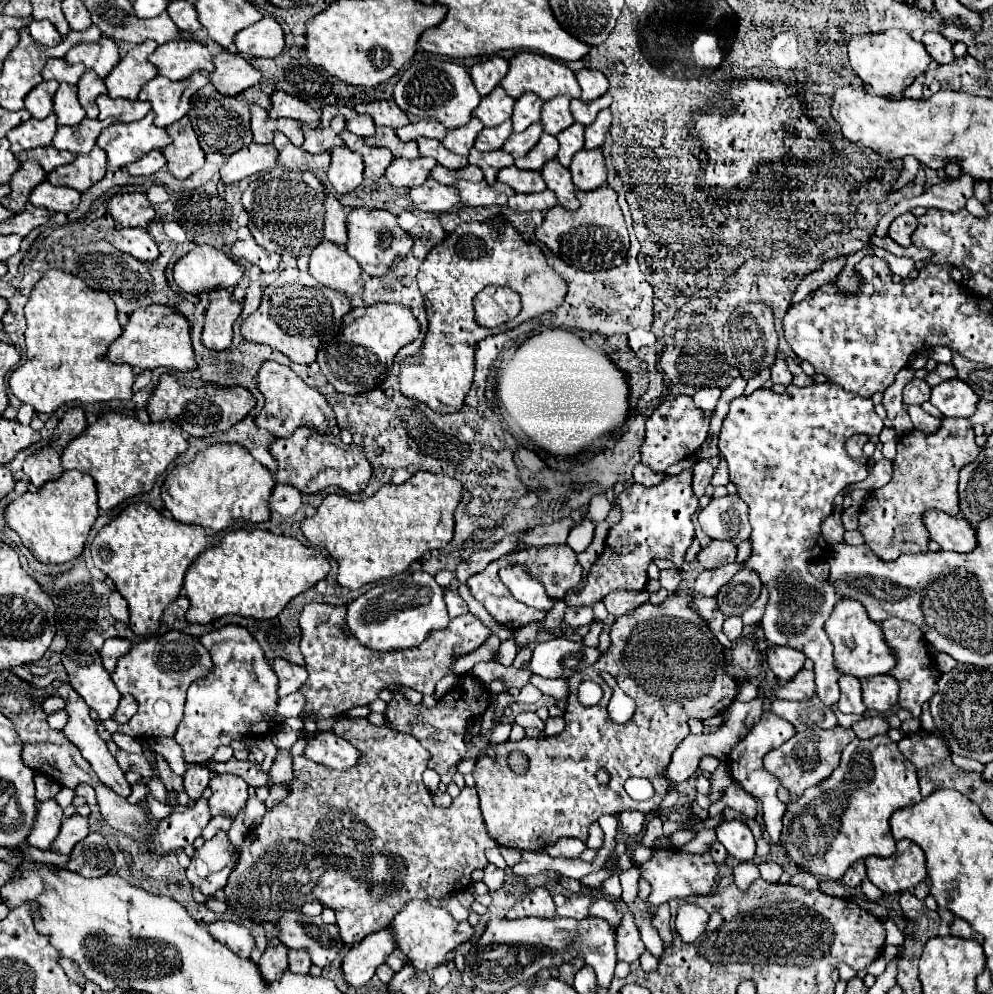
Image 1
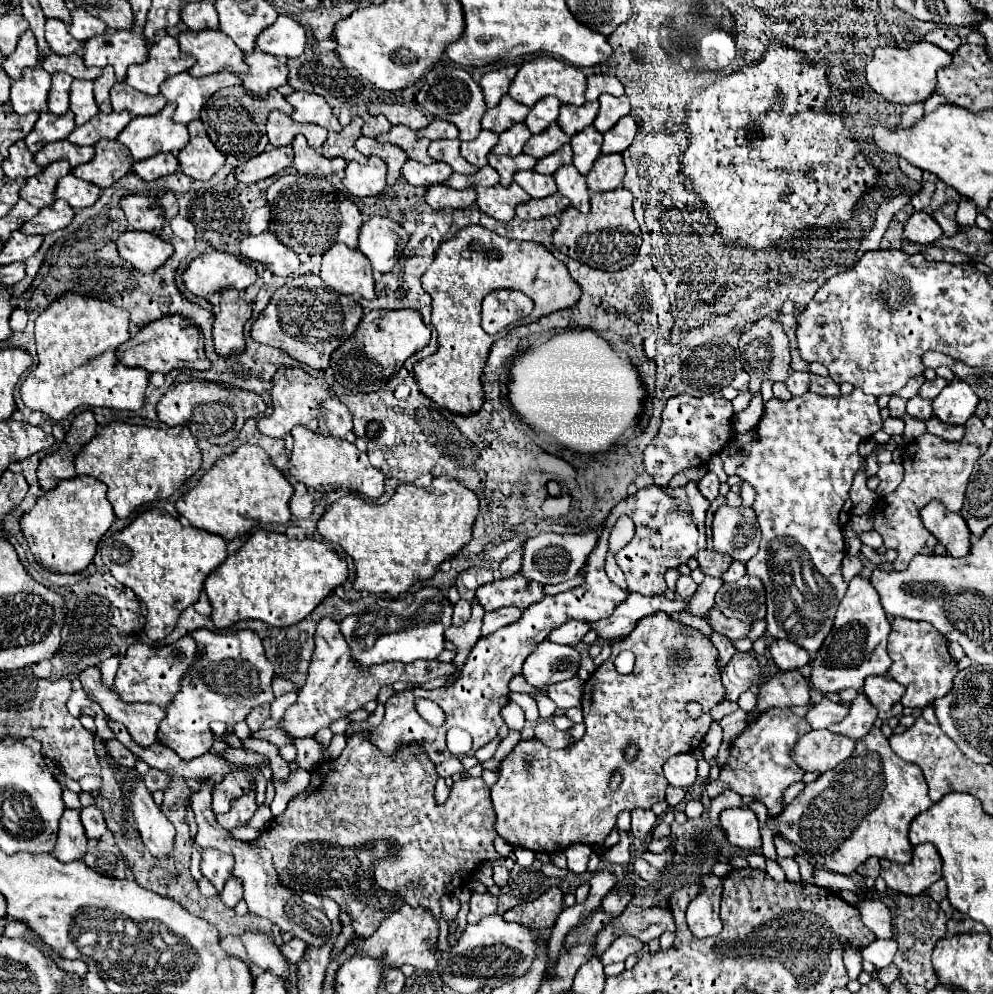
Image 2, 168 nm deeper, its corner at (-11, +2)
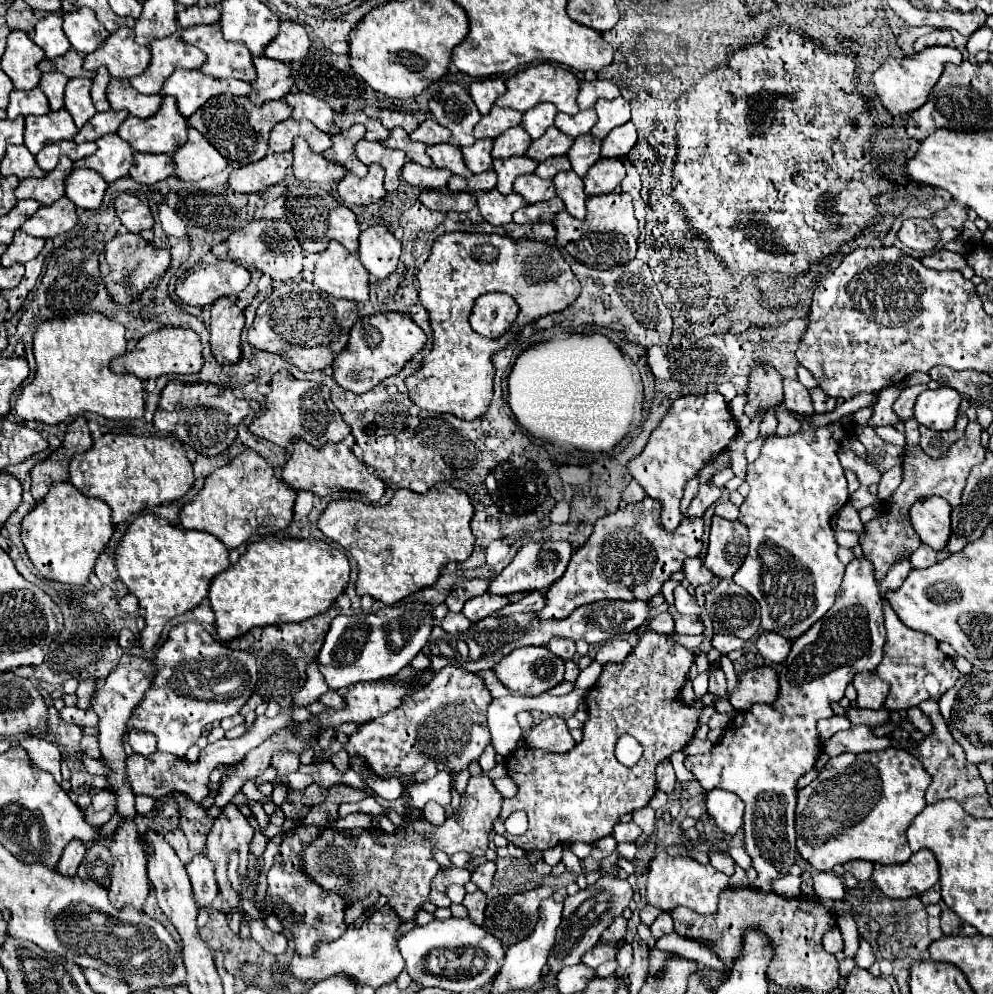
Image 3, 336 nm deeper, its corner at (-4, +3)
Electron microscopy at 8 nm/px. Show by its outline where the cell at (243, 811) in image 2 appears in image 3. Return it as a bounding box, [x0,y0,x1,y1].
[206,805,254,913]

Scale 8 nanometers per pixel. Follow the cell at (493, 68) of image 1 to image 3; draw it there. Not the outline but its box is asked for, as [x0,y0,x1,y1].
[470,77,506,115]

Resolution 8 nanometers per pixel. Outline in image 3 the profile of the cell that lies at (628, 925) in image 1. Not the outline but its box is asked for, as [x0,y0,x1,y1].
[582,939,626,969]

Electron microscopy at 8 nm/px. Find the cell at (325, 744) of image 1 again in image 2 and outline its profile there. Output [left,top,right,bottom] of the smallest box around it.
[293,738,323,772]

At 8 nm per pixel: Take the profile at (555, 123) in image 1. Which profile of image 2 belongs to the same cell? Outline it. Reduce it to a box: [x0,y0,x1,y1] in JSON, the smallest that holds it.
[557,102,599,136]

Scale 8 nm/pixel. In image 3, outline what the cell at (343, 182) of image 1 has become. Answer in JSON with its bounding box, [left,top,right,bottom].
[338,163,386,205]

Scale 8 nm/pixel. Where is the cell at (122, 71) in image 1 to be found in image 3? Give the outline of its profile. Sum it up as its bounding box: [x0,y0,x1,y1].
[130,35,206,95]

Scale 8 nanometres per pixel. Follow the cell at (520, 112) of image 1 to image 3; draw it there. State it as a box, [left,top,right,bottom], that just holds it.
[522,103,558,139]

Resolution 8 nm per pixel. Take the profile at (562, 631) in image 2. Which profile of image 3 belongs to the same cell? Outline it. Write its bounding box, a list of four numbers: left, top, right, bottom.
[548,637,576,661]

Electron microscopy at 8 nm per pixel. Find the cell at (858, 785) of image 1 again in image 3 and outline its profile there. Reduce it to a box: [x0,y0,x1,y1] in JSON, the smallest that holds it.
[798,747,930,871]

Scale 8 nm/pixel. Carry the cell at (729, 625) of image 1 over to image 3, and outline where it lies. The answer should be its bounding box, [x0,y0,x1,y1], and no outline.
[668,605,704,635]

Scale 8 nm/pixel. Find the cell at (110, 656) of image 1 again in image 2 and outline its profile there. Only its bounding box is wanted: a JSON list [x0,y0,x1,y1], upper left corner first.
[99,656,119,686]

